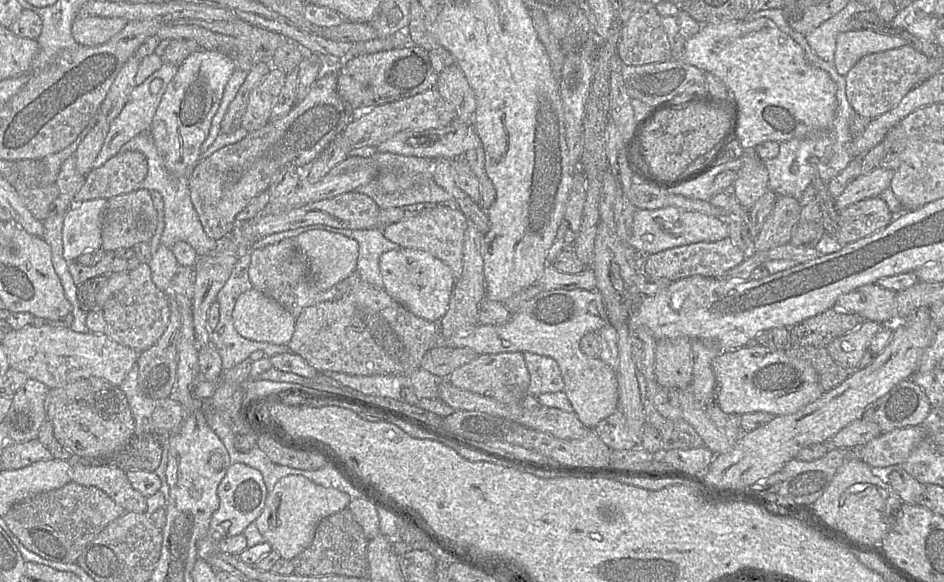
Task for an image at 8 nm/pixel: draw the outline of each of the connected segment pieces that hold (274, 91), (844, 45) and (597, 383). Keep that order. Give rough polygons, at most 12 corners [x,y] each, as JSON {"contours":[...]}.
{"contours":[[[272,67],[252,90],[242,119],[248,133],[270,121],[286,73]],[[872,30],[836,39],[834,67],[846,76],[864,56],[906,42]],[[544,290],[502,325],[441,344],[554,359],[579,420],[618,408],[616,370],[580,349],[608,324],[596,290]]]}

